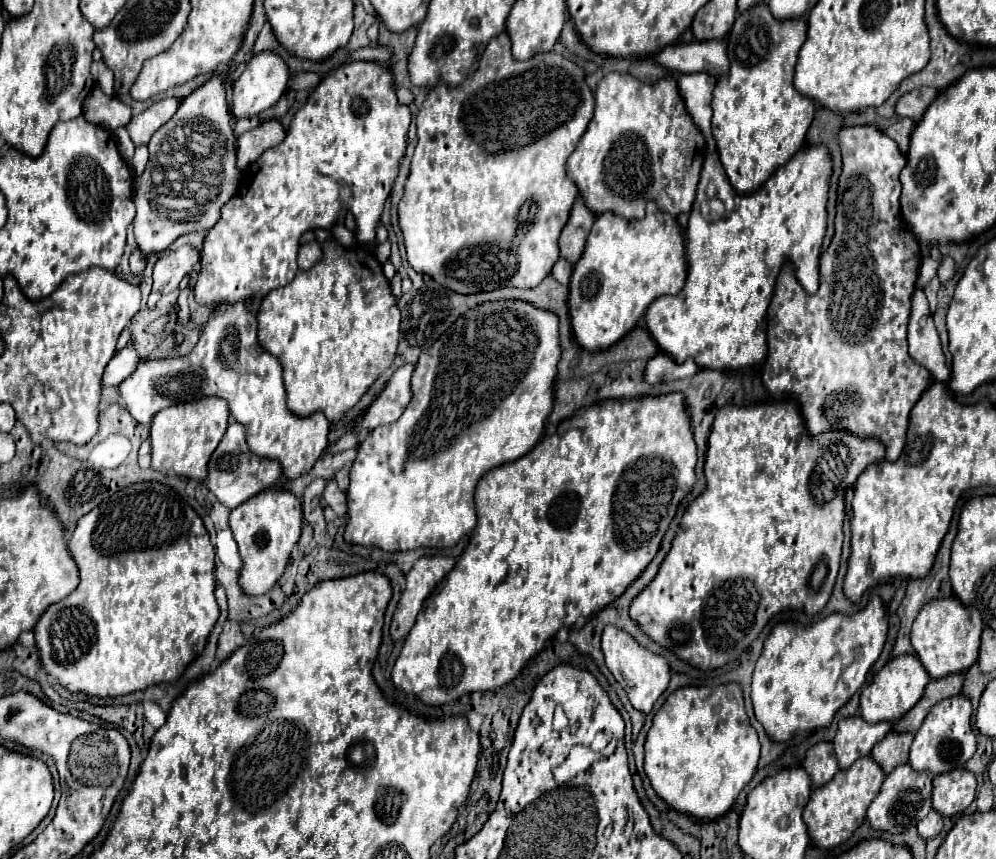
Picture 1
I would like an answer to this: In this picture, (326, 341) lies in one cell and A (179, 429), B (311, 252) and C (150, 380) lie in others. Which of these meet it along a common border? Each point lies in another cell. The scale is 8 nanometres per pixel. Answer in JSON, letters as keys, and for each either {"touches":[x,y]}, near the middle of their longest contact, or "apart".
{"A":"apart","B":{"touches":[314,263]},"C":{"touches":[283,378]}}

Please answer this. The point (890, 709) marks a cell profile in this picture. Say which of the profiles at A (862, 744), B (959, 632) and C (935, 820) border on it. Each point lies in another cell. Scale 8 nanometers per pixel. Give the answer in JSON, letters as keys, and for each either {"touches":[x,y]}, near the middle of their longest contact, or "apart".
{"A":{"touches":[873,722]},"B":{"touches":[922,665]},"C":"apart"}

